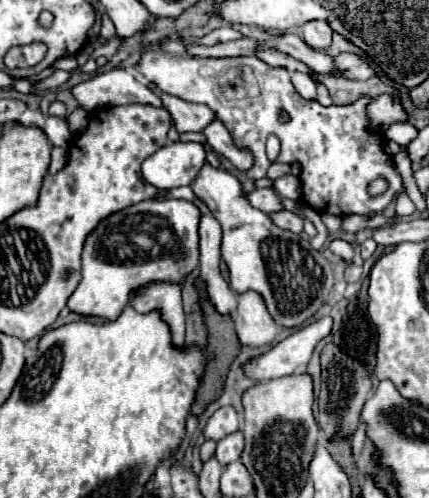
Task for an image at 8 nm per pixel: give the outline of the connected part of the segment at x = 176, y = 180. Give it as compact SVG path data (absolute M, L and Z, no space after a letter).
M173 142L149 156L143 166L143 178L161 188L177 188L191 184L205 164L207 150L199 142Z

